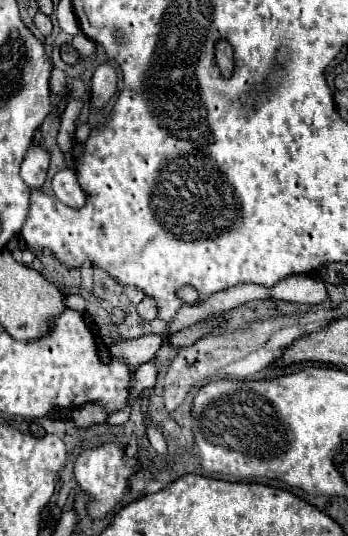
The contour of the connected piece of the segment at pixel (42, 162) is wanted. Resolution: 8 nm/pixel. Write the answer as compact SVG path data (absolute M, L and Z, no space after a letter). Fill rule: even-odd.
M31 144L21 162L21 178L29 188L41 188L47 178L49 150L43 144Z

